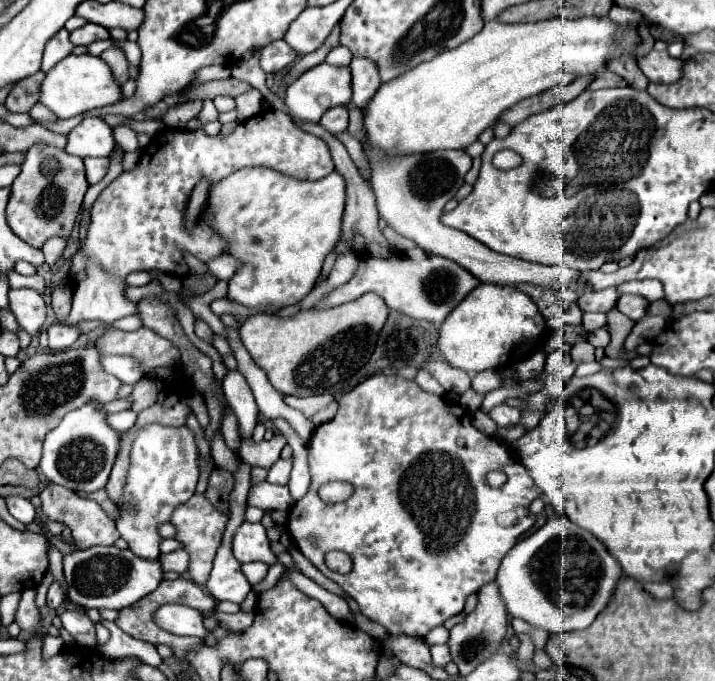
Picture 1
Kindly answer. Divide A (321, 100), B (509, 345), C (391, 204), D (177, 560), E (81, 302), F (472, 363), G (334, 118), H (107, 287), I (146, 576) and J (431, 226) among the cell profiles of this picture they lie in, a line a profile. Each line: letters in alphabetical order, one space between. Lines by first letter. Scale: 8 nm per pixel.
A
B F
C J
D
E H
G
I

